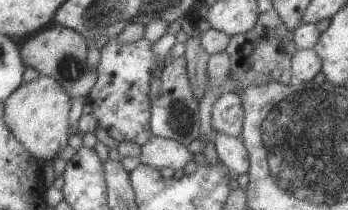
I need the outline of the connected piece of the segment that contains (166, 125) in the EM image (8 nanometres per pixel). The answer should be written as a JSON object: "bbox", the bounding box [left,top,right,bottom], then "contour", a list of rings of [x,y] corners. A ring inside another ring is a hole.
{"bbox":[150,55,202,145],"contour":[[[181,55],[175,59],[169,59],[163,67],[160,75],[162,85],[161,97],[151,103],[150,128],[153,134],[161,138],[169,138],[183,145],[189,145],[194,139],[202,137],[200,130],[199,100],[192,90],[186,57]]]}

